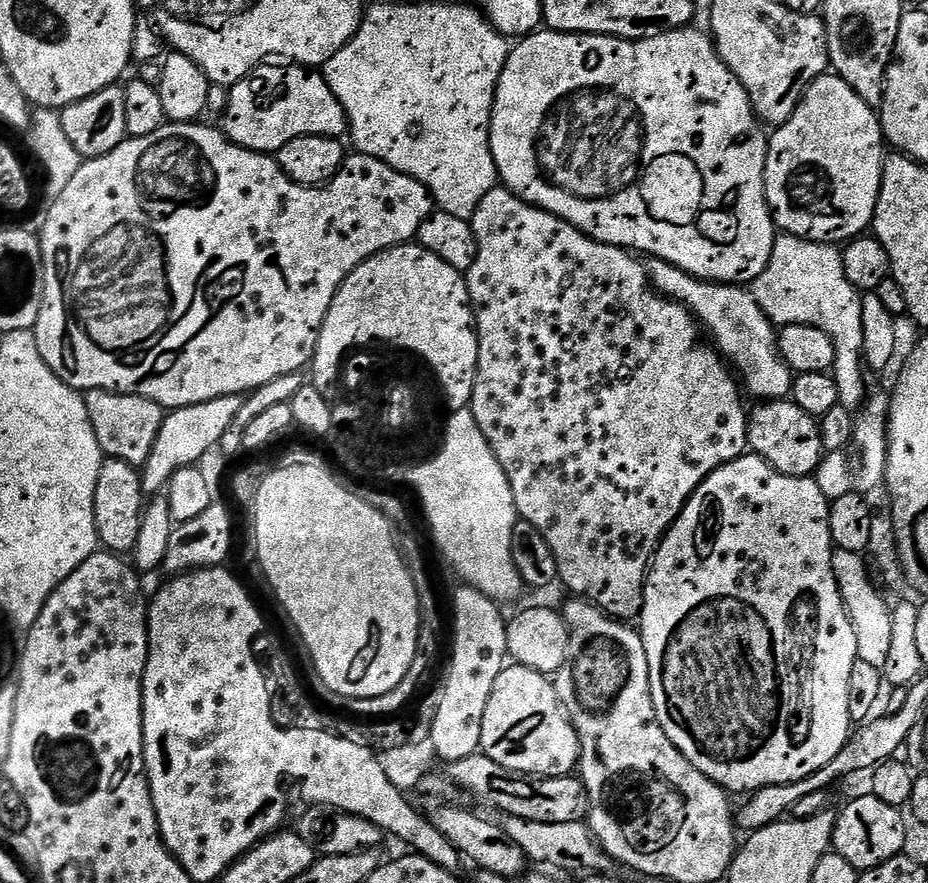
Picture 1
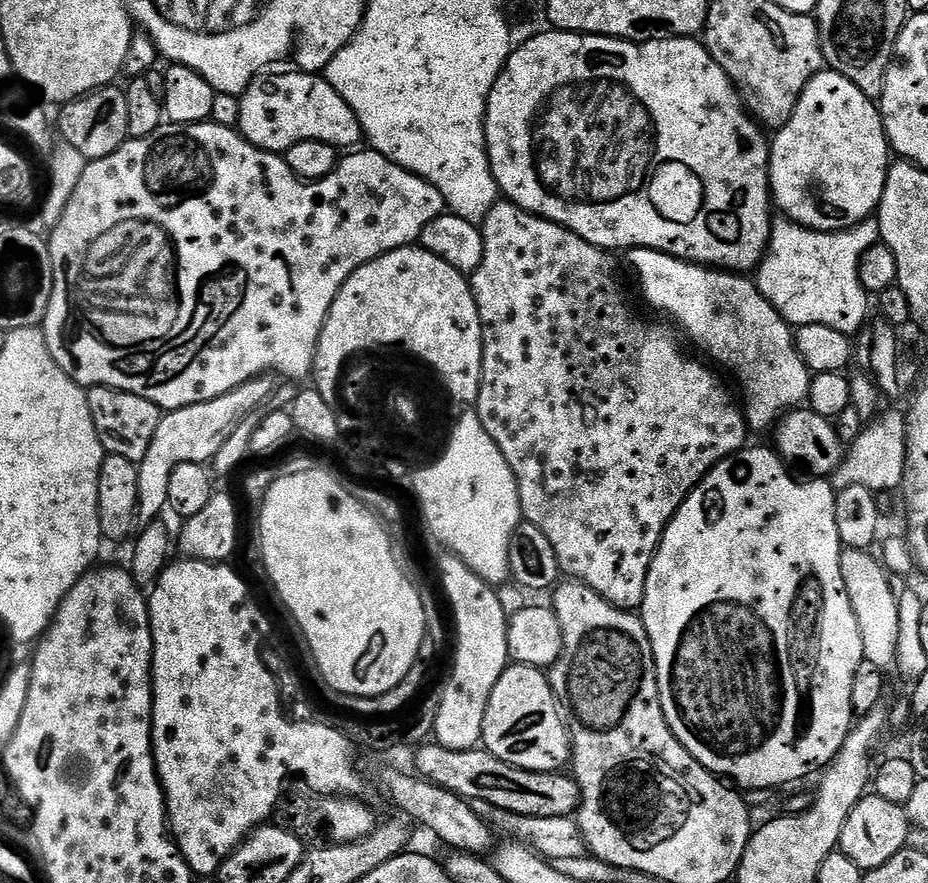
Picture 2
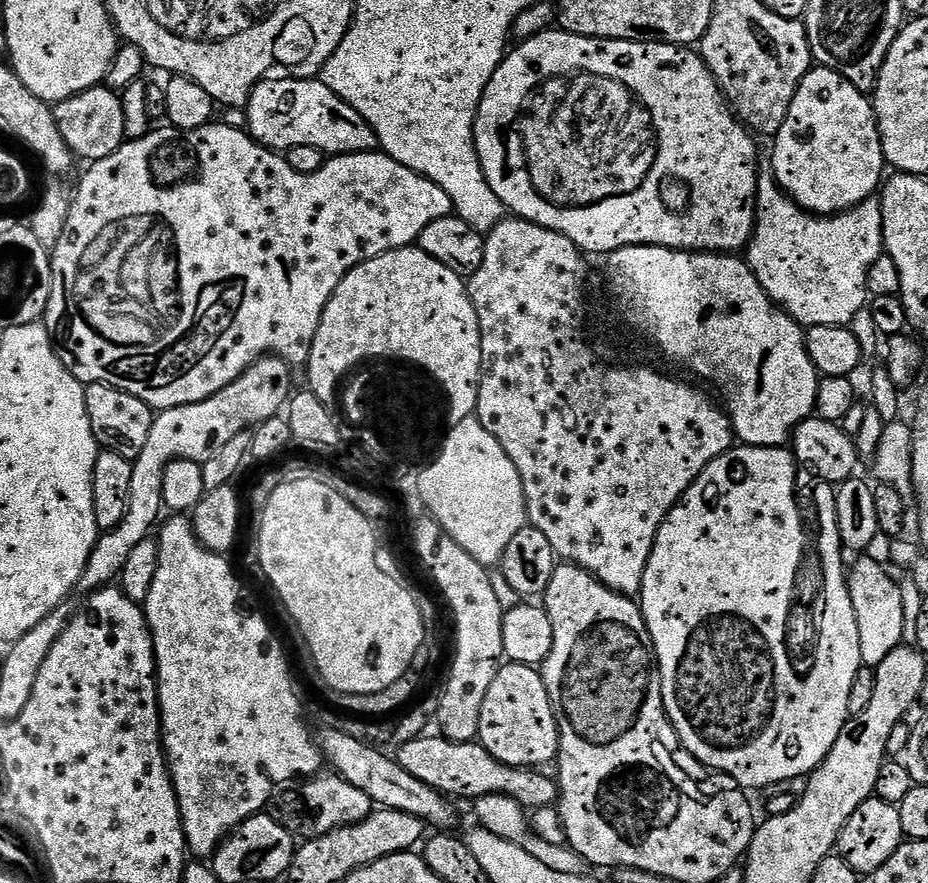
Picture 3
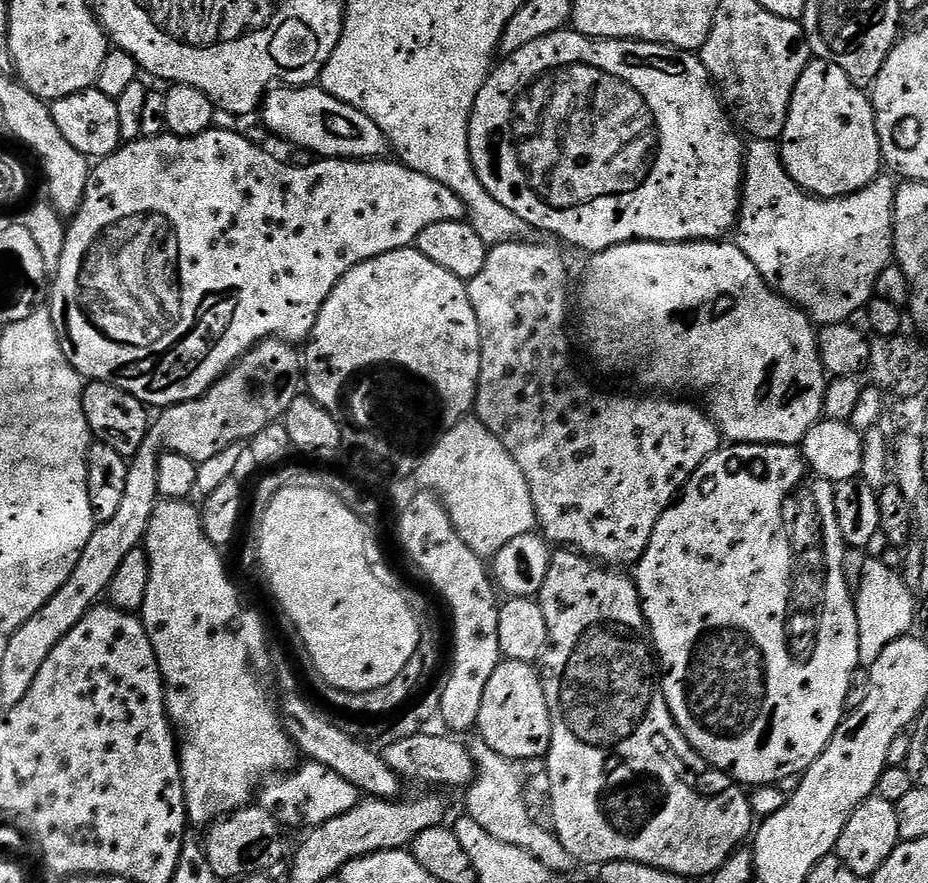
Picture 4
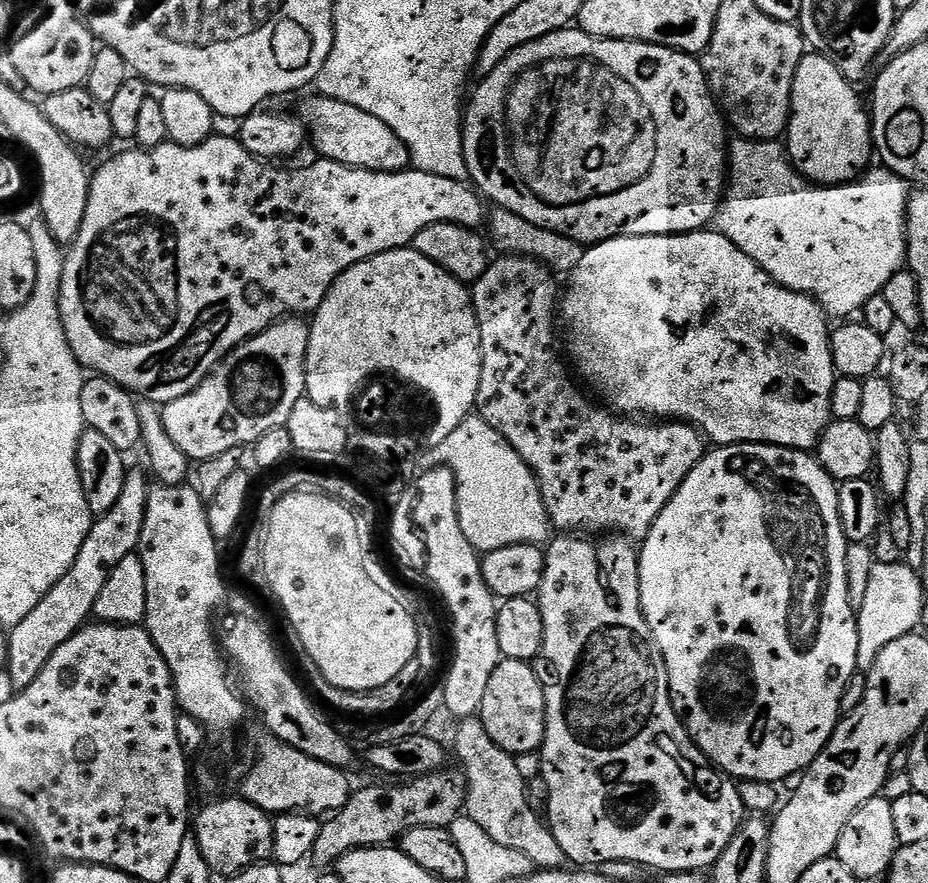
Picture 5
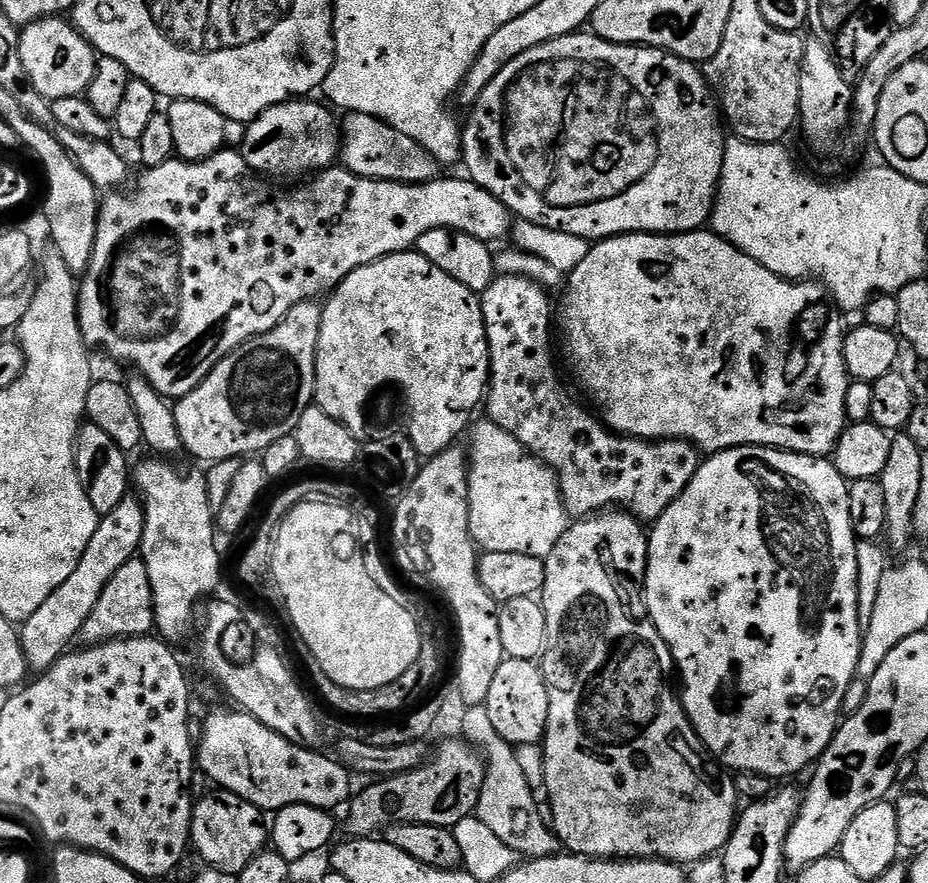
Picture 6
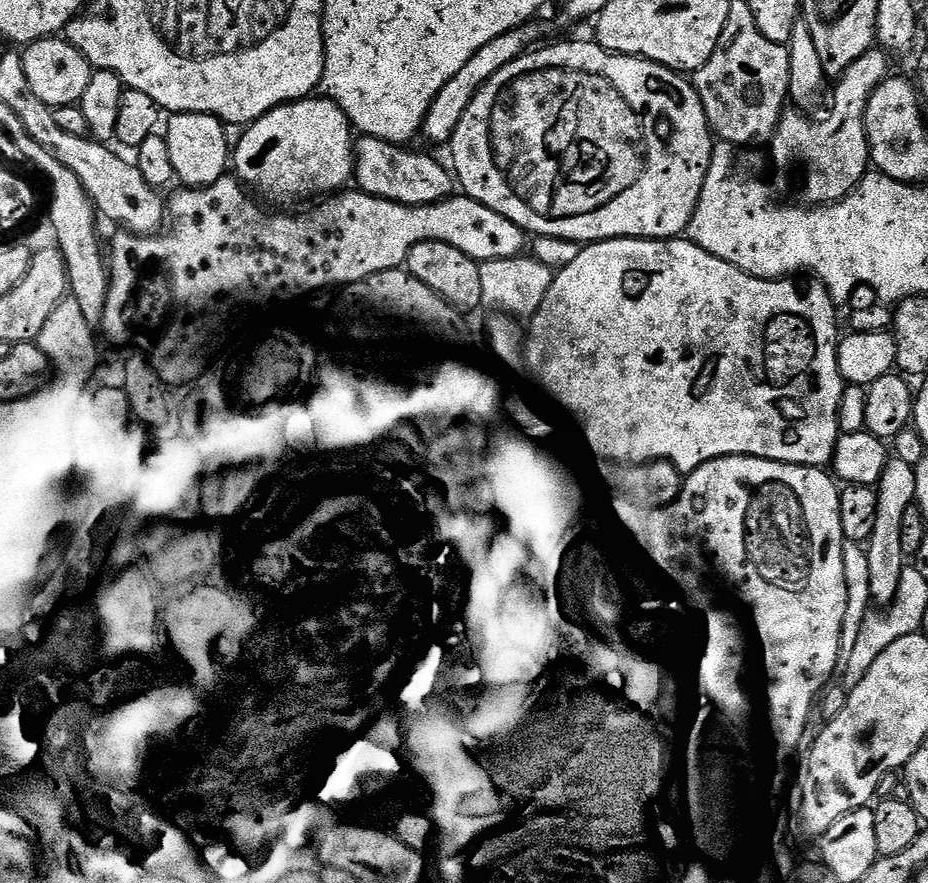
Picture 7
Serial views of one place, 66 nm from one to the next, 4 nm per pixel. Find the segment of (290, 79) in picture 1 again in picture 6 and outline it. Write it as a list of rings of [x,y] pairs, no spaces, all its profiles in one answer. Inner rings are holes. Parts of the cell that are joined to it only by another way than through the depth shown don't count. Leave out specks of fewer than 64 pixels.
[[[348,112],[342,120],[342,143],[338,152],[343,167],[356,176],[371,180],[389,180],[399,184],[424,184],[441,175],[442,166],[414,138],[394,130],[384,120],[370,114]]]

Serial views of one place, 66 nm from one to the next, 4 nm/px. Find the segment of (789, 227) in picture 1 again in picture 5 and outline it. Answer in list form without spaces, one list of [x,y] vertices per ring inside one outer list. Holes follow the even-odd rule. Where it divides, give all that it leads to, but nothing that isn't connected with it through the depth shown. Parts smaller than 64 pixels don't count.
[[[806,54],[800,59],[800,65],[792,87],[792,114],[788,117],[786,147],[797,172],[805,180],[811,180],[816,186],[835,186],[851,184],[861,174],[869,171],[874,160],[874,133],[869,109],[860,101],[855,92],[853,81],[845,78],[840,67],[826,55]]]

